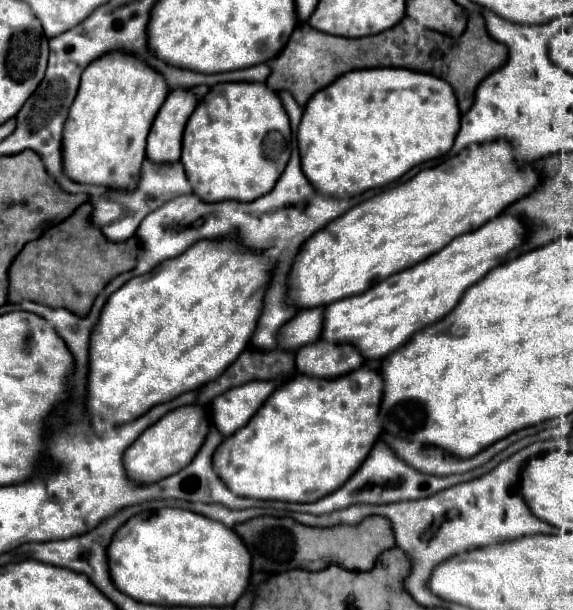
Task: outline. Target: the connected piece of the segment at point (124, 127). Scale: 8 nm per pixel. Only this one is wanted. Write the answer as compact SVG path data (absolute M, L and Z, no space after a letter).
M104 56L84 70L62 134L64 174L78 184L136 190L146 158L146 136L168 96L164 78L132 56Z

